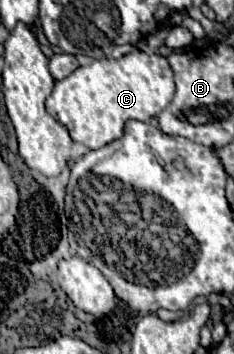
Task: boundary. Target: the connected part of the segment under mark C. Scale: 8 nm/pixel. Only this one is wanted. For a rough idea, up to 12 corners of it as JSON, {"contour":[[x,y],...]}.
{"contour":[[134,50],[56,82],[46,110],[96,150],[170,104],[166,58]]}

